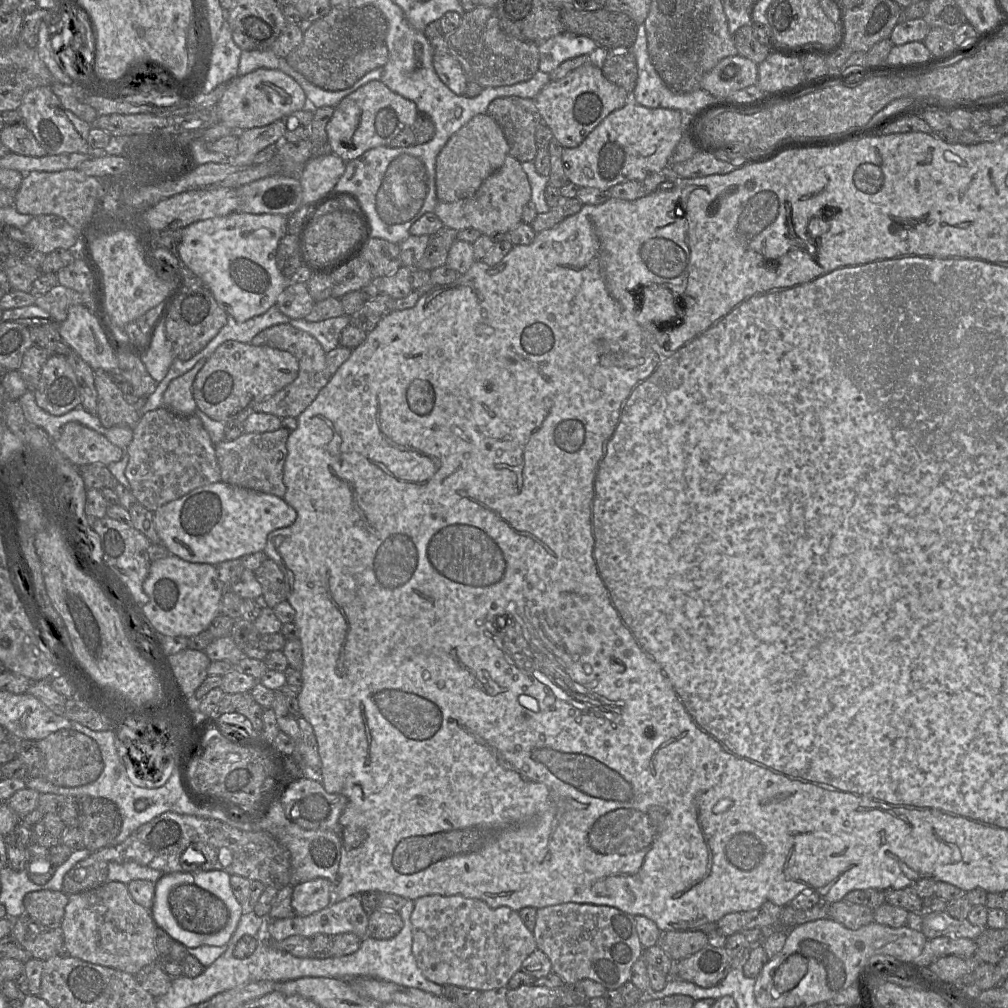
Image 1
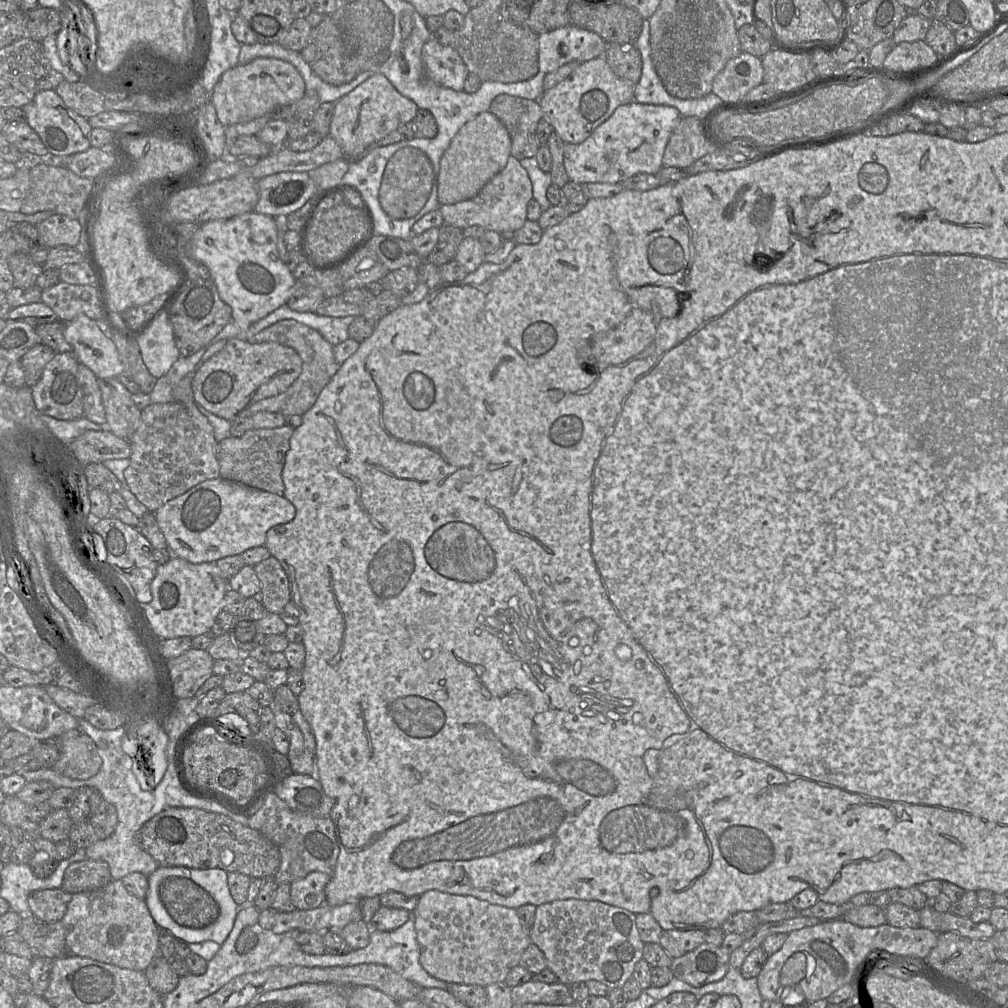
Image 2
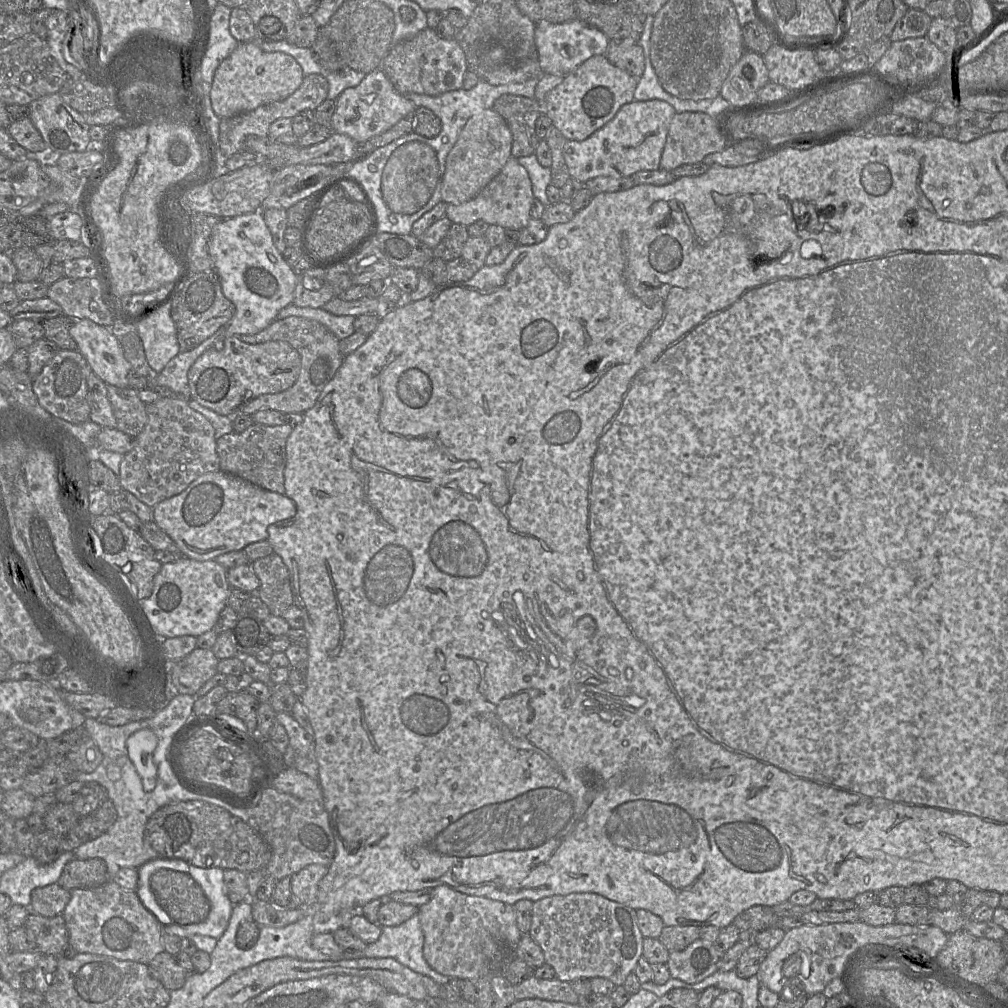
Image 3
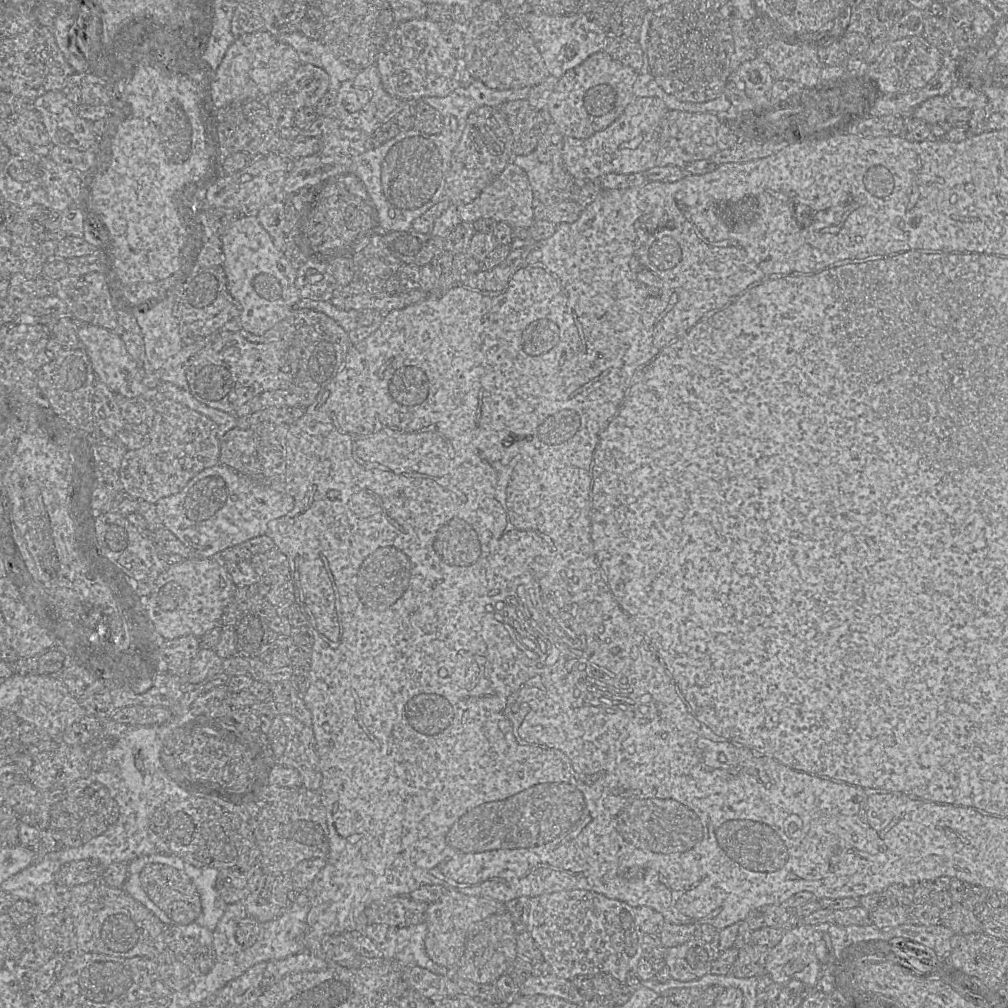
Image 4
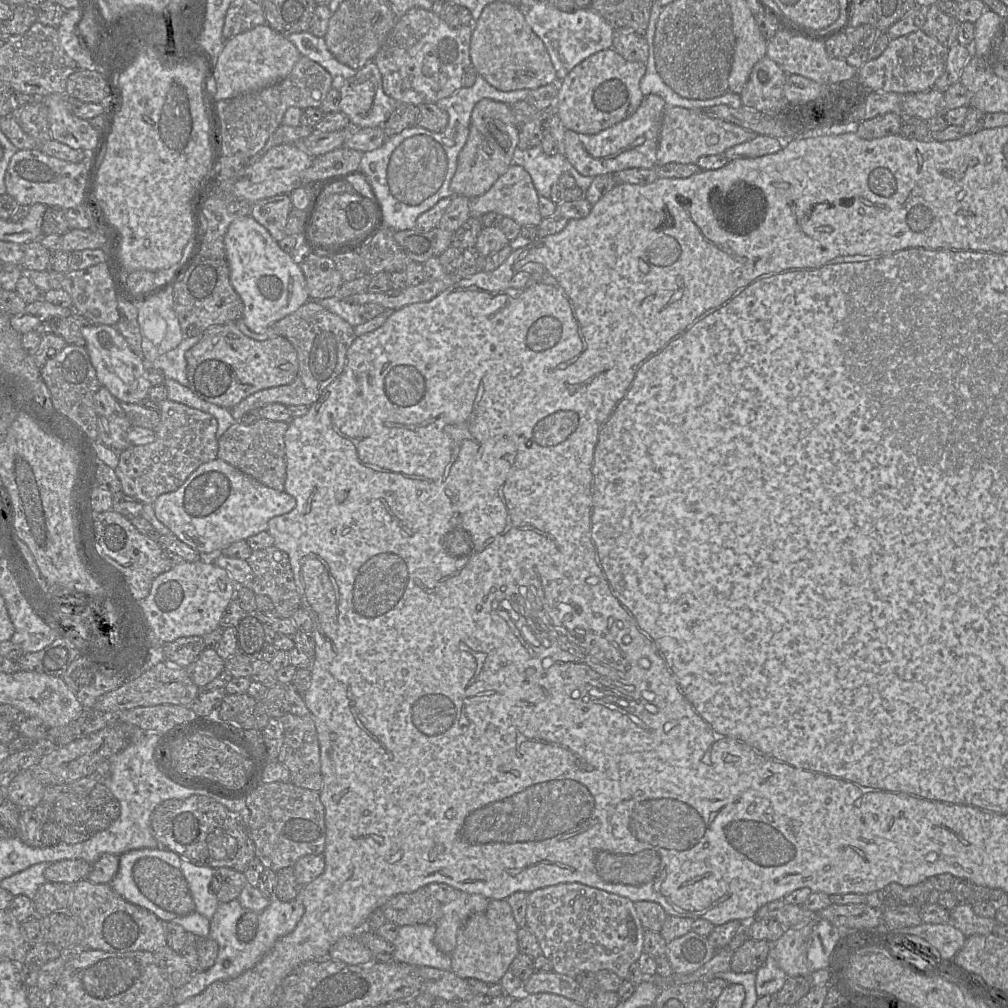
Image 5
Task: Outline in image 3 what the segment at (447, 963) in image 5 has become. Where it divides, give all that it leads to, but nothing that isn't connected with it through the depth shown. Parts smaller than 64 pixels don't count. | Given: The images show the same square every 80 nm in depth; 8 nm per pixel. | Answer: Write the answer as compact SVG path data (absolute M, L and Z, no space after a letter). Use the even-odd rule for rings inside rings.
M416 914L398 926L382 926L379 939L362 951L345 951L342 959L394 958L411 970L445 985L451 980L432 969L423 956L424 934Z

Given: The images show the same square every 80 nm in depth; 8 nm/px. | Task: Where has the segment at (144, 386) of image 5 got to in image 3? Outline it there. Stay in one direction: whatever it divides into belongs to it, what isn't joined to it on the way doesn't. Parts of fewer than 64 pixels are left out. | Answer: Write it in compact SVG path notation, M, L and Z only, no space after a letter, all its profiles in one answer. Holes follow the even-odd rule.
M84 318L73 321L69 333L98 378L107 385L129 387L131 365L109 327Z

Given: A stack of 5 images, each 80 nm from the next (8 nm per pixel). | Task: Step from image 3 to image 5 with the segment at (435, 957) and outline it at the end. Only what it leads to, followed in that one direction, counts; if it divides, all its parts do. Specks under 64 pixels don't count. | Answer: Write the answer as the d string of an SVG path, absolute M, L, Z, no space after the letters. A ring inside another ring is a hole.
M461 891L455 900L442 905L442 915L436 922L434 944L438 950L451 955L457 944L457 936L472 915L484 911L490 900L481 895Z

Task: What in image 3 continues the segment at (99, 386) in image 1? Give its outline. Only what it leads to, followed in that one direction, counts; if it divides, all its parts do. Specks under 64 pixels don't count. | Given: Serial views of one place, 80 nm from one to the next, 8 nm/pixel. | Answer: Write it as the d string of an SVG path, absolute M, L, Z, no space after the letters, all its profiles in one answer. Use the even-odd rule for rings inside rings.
M107 385L107 392L116 419L116 428L136 437L147 422L146 404L138 397L138 391L131 387Z

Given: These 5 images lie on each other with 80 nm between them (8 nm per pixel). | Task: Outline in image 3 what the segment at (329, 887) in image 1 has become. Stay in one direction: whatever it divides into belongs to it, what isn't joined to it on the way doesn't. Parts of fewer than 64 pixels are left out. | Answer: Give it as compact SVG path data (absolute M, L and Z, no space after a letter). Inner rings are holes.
M310 864L290 876L291 891L298 900L299 906L316 906L318 884L327 871L327 866Z

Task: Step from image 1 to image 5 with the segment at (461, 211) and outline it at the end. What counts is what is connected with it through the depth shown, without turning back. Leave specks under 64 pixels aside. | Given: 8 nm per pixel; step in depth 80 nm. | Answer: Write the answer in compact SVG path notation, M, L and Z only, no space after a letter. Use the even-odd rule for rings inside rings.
M510 165L508 170L500 176L493 186L483 195L471 198L469 211L472 218L480 218L490 212L511 218L519 226L537 226L541 223L542 216L539 212L539 195L533 185L529 173L519 165Z

